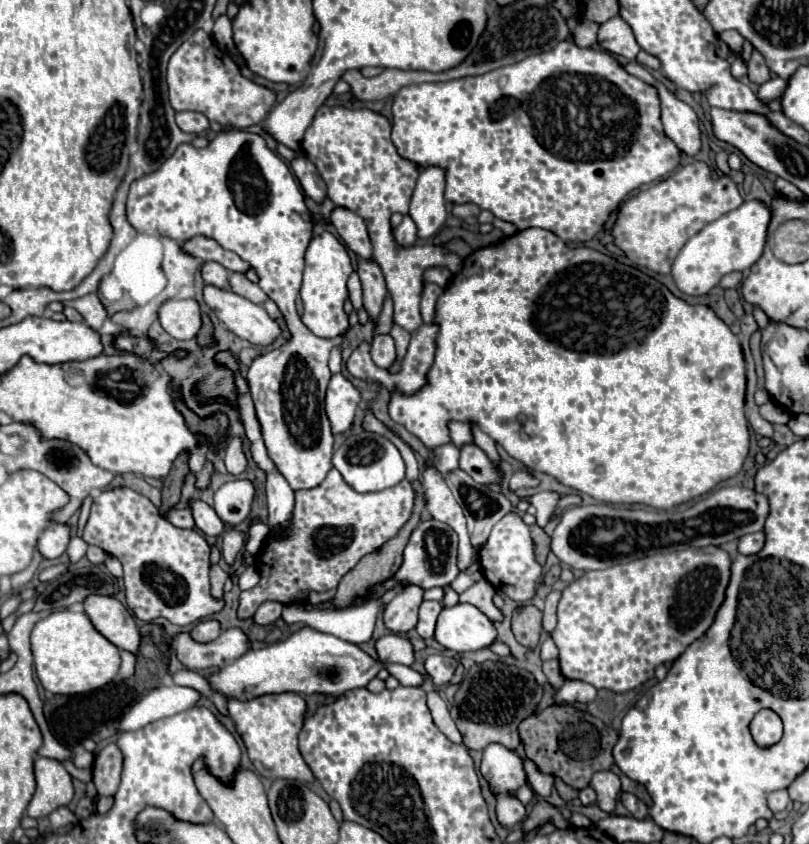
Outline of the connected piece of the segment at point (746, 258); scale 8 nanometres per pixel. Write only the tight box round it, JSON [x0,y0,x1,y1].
[672,201,770,297]

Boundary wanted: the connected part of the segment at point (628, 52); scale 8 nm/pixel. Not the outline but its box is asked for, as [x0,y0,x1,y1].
[598,15,640,61]

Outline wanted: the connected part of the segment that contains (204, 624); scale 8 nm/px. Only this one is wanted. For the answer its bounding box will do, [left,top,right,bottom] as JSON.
[190,619,222,643]

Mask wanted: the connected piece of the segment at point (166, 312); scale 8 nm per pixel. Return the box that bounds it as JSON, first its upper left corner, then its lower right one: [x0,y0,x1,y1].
[158,299,202,339]

